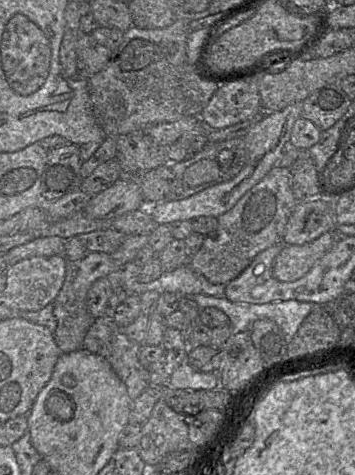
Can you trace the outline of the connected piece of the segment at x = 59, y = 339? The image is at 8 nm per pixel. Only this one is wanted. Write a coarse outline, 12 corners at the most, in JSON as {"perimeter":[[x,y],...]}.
{"perimeter":[[108,254],[67,261],[53,301],[62,353],[82,349],[95,320],[88,292],[121,265]]}

